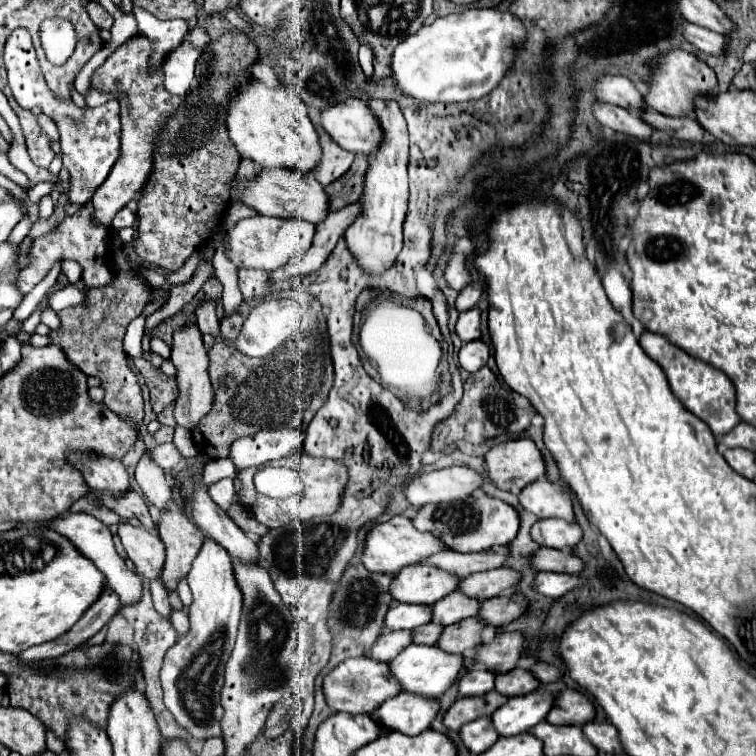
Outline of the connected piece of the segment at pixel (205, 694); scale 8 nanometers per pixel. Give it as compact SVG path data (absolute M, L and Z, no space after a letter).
M211 539L203 543L187 581L193 591L193 603L189 607L191 627L165 653L161 685L165 707L173 713L175 721L189 733L189 737L205 741L209 737L221 737L219 721L223 717L223 707L219 705L219 689L223 687L223 669L227 665L227 657L235 645L243 597L233 577L231 555Z

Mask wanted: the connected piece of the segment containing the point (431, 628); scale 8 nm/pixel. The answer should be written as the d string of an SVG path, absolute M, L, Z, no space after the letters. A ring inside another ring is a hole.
M427 623L427 625L421 625L419 629L413 629L411 635L413 635L413 643L419 643L419 645L435 645L439 635L441 635L441 625L433 625L433 623Z

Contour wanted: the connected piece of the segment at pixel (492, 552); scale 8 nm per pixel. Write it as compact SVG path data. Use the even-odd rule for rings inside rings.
M491 547L487 551L479 551L479 553L457 553L457 551L439 551L435 555L431 555L427 561L427 565L443 569L451 575L457 575L459 579L471 575L471 573L479 573L479 571L487 571L487 569L497 569L503 565L503 561L507 559L507 547Z

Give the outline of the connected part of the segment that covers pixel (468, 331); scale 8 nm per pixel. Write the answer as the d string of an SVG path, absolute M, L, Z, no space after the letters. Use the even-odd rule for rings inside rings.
M479 309L463 311L455 325L455 333L463 343L479 339L481 337L481 311Z

